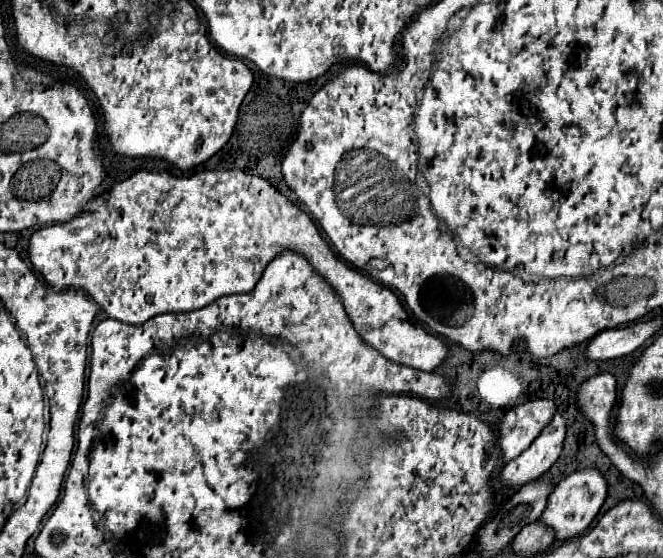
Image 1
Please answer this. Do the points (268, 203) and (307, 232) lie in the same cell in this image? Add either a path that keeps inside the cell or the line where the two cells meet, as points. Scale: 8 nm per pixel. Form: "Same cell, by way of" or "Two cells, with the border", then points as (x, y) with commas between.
Same cell, by way of (266, 222), (267, 236), (303, 235)

